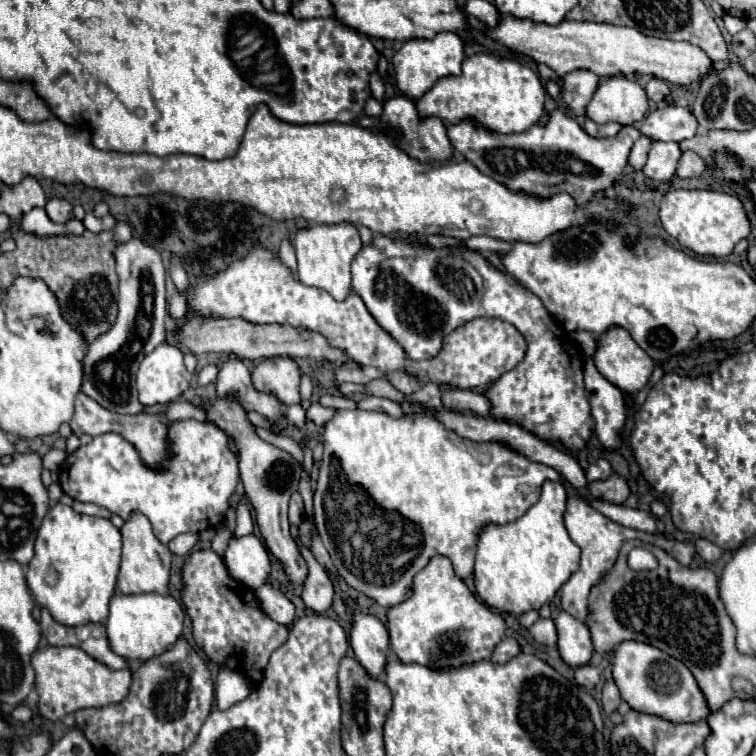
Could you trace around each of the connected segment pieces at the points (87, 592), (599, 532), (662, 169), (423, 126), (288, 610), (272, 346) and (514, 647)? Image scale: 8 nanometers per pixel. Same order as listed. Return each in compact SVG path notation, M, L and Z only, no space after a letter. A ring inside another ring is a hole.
M56 503L38 529L34 557L26 567L26 581L36 603L48 607L50 615L64 625L104 623L108 599L116 591L120 547L120 531L110 519L80 515L72 507Z
M568 496L564 524L568 535L572 537L572 541L582 549L582 559L580 559L578 571L562 585L560 601L562 601L562 609L568 611L572 617L580 619L582 623L586 623L586 617L588 617L588 593L590 593L590 587L594 583L598 583L600 577L606 571L610 571L612 563L616 561L616 551L620 549L620 543L624 543L624 539L642 539L644 543L652 543L652 545L664 549L668 555L672 555L684 567L688 567L692 563L694 553L696 553L690 543L670 541L670 539L664 539L662 535L650 535L650 533L644 533L644 531L638 531L638 529L622 527L622 525L614 523L612 519L604 517L602 513L598 513L594 507L590 507L586 501L582 501L580 497L576 496Z
M656 141L648 153L648 161L642 171L650 179L668 181L676 173L676 165L678 165L680 155L682 155L682 151L680 151L678 143Z
M396 95L396 97L390 97L390 99L384 101L382 123L402 131L400 147L408 155L412 155L412 157L416 157L420 161L440 161L440 159L450 159L454 155L454 147L452 147L452 143L448 143L448 135L444 135L444 127L446 125L440 119L436 119L436 117L422 119L418 115L414 99L406 97L406 95Z
M270 583L258 587L256 591L256 599L260 603L260 609L276 623L280 625L292 625L294 621L294 605L292 601L276 587L272 587Z
M204 319L204 323L184 323L176 333L178 339L192 353L208 353L220 351L226 355L236 355L240 359L262 359L262 357L310 357L314 361L328 361L332 365L348 363L346 355L328 347L328 341L322 335L312 335L308 331L300 331L296 327L252 327L252 323L244 323L244 319Z
M506 637L506 639L502 639L498 645L496 645L496 649L494 649L494 653L492 653L492 661L496 661L496 663L508 663L512 657L516 657L520 653L520 645L518 645L518 641L514 639L514 637Z

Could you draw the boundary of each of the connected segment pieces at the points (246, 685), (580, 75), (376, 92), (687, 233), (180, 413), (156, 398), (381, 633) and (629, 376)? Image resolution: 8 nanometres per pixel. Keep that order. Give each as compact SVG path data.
M224 665L220 667L218 681L216 681L216 703L220 709L228 709L234 703L246 699L250 691L252 691L252 683L248 681L248 677Z
M592 71L568 73L562 83L562 105L574 115L584 115L586 105L590 103L598 83L600 83L600 77L592 75Z
M374 71L374 73L370 75L370 89L372 89L372 95L374 95L378 101L384 99L384 83L382 83L382 77L380 77L378 71Z
M668 191L660 205L660 221L670 237L678 239L680 245L692 249L696 255L726 257L732 253L734 245L740 239L746 239L750 235L750 219L744 211L742 201L720 191Z
M174 401L174 403L170 405L166 417L172 419L172 421L180 421L180 419L196 419L196 421L208 423L206 413L204 413L202 409L198 409L198 407L194 407L194 405L190 405L188 401Z
M162 343L144 357L138 369L136 389L140 403L156 405L174 401L190 387L190 381L192 375L184 367L182 351L174 345Z
M364 611L352 613L350 647L354 649L356 659L360 659L360 663L372 671L372 675L382 675L390 641L384 623L376 615Z
M610 327L602 335L598 335L596 341L598 341L598 345L596 345L596 351L594 351L592 359L598 367L598 371L610 383L616 383L616 387L620 387L626 393L636 393L648 383L648 379L654 371L654 361L648 357L648 353L642 347L638 347L638 343L632 339L632 335L626 329Z

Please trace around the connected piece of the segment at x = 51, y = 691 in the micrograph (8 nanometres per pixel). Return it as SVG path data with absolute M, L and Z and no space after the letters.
M44 647L32 653L32 669L36 671L36 691L38 691L38 709L40 715L56 721L62 719L66 713L74 713L84 707L104 707L108 703L120 703L124 695L128 695L128 687L132 683L132 675L128 669L110 669L108 665L92 659L80 647Z

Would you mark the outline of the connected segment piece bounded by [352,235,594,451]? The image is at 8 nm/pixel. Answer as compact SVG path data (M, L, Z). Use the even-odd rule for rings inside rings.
M374 235L374 239L366 247L362 247L352 259L352 289L364 299L368 311L380 323L380 327L384 327L404 347L406 355L416 361L436 355L442 347L444 335L476 317L502 317L504 321L508 321L510 317L510 323L524 335L528 351L518 367L502 375L484 393L488 399L492 399L492 417L512 421L544 441L560 441L572 451L578 451L586 445L590 433L594 431L594 423L588 399L584 395L580 353L568 341L566 333L560 331L556 321L548 315L542 301L510 273L504 273L490 261L486 261L478 251L458 247L450 249L444 255L444 249L432 249L420 239Z

